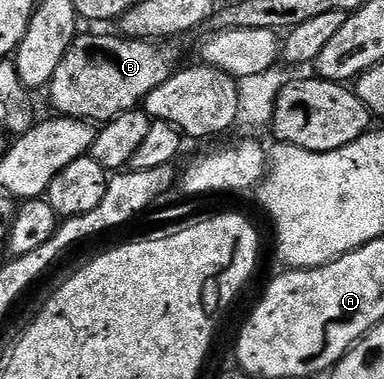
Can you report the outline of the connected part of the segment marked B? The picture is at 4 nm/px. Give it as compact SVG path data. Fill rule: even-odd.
M84 31L73 39L46 86L46 93L59 116L93 123L110 122L126 111L143 106L150 91L162 87L162 83L177 72L176 53L167 49L167 44L115 36Z

